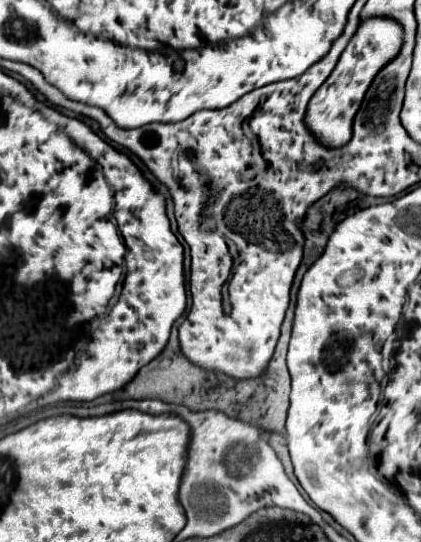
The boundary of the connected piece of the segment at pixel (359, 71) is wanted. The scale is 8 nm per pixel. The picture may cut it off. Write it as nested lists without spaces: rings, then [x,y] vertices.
[[[371,18],[359,24],[355,36],[351,38],[345,52],[341,54],[335,70],[319,88],[319,92],[315,92],[315,96],[311,98],[311,104],[307,104],[305,124],[307,128],[311,128],[311,134],[321,144],[325,144],[325,148],[339,148],[347,144],[347,140],[351,140],[353,116],[359,110],[371,80],[387,62],[395,58],[401,42],[403,42],[403,28],[399,22],[395,24],[395,20]]]

